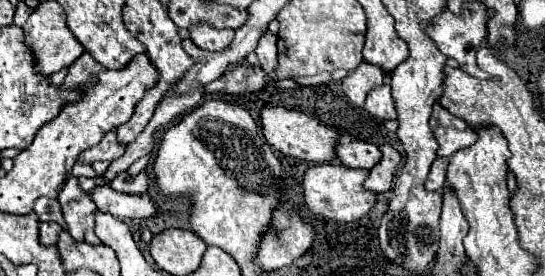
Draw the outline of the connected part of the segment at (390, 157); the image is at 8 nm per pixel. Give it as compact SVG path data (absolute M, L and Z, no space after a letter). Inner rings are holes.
M383 145L381 153L383 153L381 161L371 169L371 175L365 181L365 187L375 191L375 193L387 193L391 189L395 169L401 163L401 155L399 155L399 151L395 147Z

